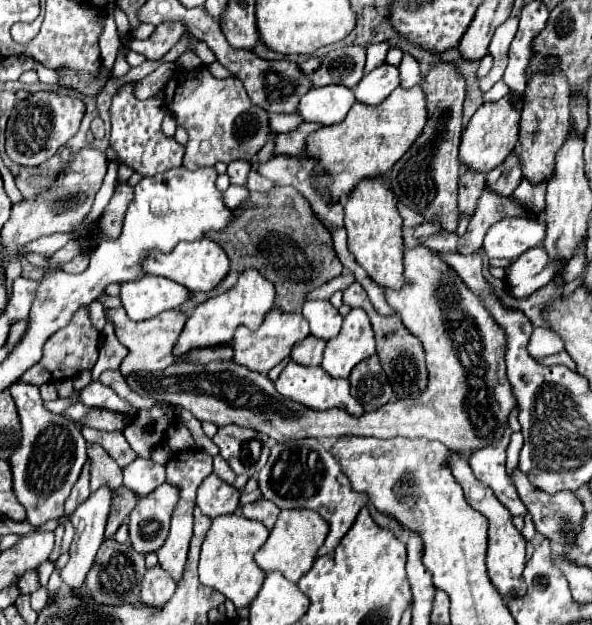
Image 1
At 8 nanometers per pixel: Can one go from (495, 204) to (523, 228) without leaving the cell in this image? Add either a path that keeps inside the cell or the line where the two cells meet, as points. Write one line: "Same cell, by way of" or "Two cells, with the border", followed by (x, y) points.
Two cells, with the border (483, 247), (484, 237), (490, 230), (490, 227), (502, 219), (508, 217), (525, 217), (526, 219), (534, 219), (534, 221), (541, 219)

